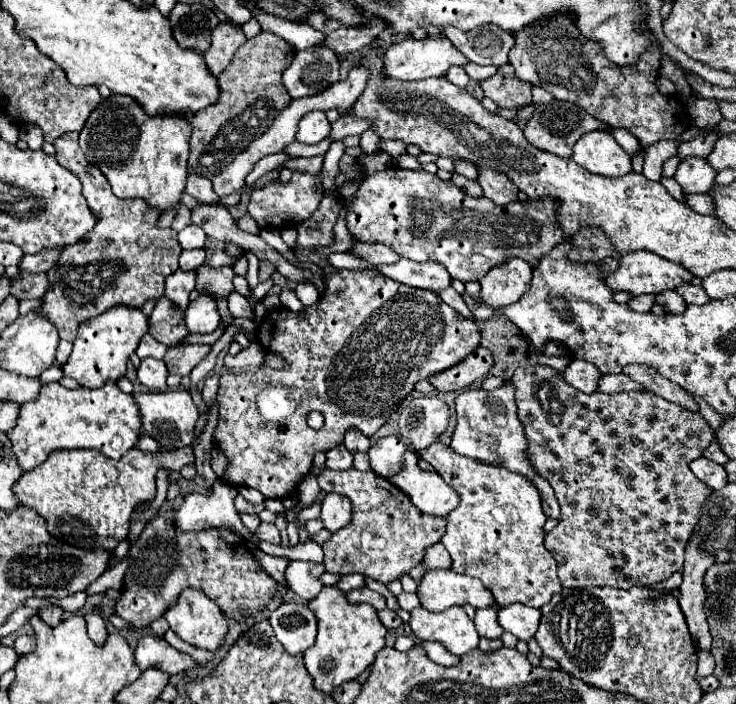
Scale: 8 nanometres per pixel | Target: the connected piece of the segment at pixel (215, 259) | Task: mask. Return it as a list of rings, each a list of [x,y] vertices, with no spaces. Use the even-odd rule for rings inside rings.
[[[215,252],[210,255],[209,264],[211,264],[212,268],[224,265],[233,266],[237,260],[239,260],[239,256],[229,256],[229,254],[225,254],[225,252]]]

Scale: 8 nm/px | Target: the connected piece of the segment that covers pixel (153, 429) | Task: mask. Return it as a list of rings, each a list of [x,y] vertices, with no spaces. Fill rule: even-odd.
[[[169,390],[169,392],[155,392],[155,394],[141,392],[135,394],[135,402],[139,406],[145,432],[151,438],[155,438],[163,450],[177,450],[177,448],[191,446],[195,442],[195,422],[199,418],[199,412],[187,390]]]

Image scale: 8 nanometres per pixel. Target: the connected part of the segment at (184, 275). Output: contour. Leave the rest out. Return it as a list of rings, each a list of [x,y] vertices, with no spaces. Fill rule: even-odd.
[[[177,270],[173,272],[167,282],[165,282],[165,296],[169,298],[169,302],[173,302],[181,314],[185,312],[185,308],[189,306],[189,292],[195,288],[195,272],[185,272],[185,270]]]

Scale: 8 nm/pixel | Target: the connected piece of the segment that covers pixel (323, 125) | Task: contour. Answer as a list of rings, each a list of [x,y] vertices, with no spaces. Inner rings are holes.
[[[311,112],[311,114],[305,114],[301,120],[299,120],[299,128],[297,128],[297,142],[301,144],[317,144],[321,142],[323,138],[327,138],[331,132],[331,124],[327,122],[325,118],[325,112]]]

